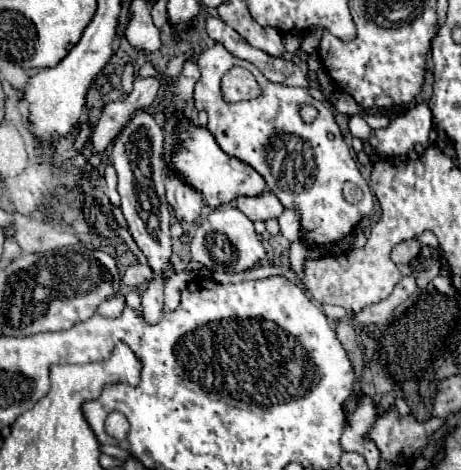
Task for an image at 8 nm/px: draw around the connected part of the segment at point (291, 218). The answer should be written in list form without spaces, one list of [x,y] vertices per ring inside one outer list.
[[[285,210],[279,218],[279,226],[281,226],[281,234],[287,238],[287,240],[299,240],[301,232],[299,232],[299,224],[297,224],[297,212],[293,210]]]

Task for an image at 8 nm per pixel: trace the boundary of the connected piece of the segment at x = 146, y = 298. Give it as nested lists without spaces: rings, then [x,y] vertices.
[[[161,276],[153,278],[145,292],[143,292],[143,316],[149,320],[149,322],[157,322],[161,320],[163,316],[163,286],[165,286],[165,280]]]

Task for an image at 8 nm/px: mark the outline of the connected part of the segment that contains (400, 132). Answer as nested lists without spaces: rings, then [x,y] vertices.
[[[419,102],[405,114],[391,118],[387,128],[373,130],[369,142],[381,156],[405,158],[405,154],[413,150],[415,142],[425,144],[429,140],[429,130],[431,130],[431,110],[427,102]]]

